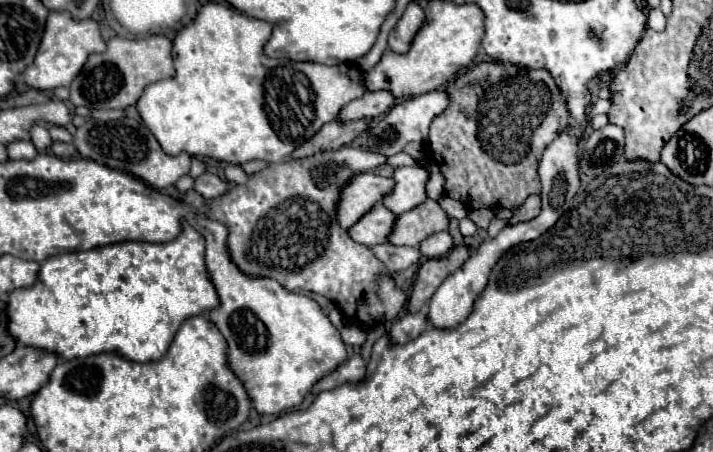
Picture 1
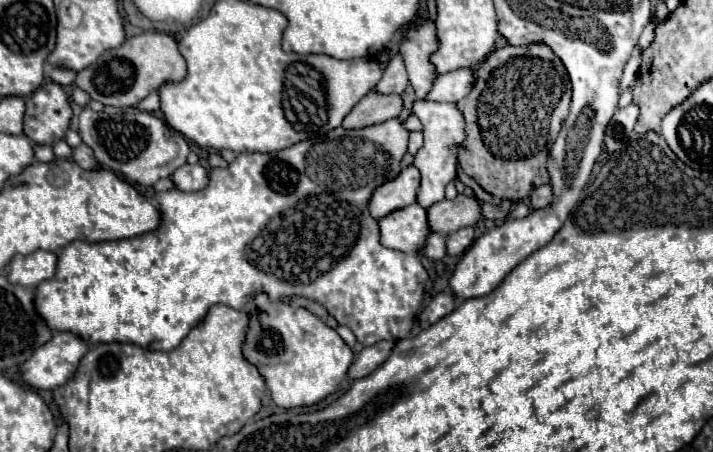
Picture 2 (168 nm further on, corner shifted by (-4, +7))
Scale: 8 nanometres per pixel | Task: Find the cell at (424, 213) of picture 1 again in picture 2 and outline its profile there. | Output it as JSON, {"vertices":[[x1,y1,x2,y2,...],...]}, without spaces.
{"vertices":[[457,195,453,201,443,199,441,203,433,203,433,207,427,209,427,219,433,233,449,235,461,227,475,225,481,219,479,201,465,195]]}

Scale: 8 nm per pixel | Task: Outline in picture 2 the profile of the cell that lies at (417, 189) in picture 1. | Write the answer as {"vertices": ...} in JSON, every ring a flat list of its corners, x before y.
{"vertices":[[419,99,413,103,413,113,421,119,423,135,425,135,425,143,413,159,413,165,421,171,421,187,417,189,417,203,427,209,429,205,445,197,445,185,451,183,457,175,455,145,463,143,465,139,463,115,457,111,453,103,431,103,431,101,419,101]]}

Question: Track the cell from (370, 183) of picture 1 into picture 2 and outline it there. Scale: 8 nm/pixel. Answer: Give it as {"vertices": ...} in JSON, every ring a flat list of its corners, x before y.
{"vertices":[[413,165,401,169,401,175,397,175,397,179,387,181,377,187,377,191,373,191,373,199,369,199,369,213,373,219,381,219,395,209,415,203,417,187,419,171]]}

